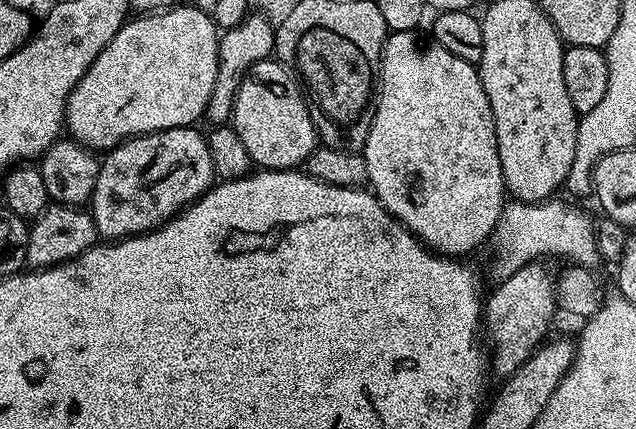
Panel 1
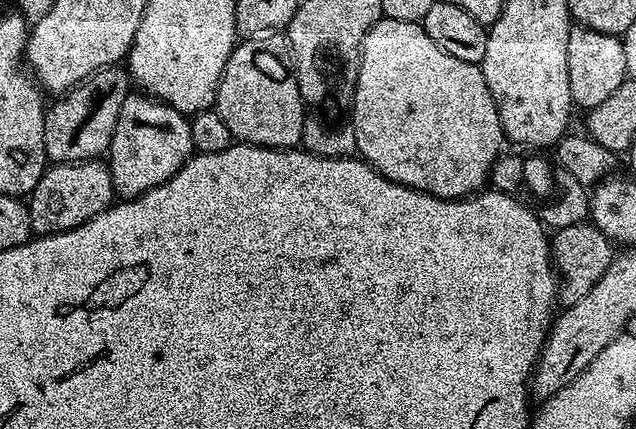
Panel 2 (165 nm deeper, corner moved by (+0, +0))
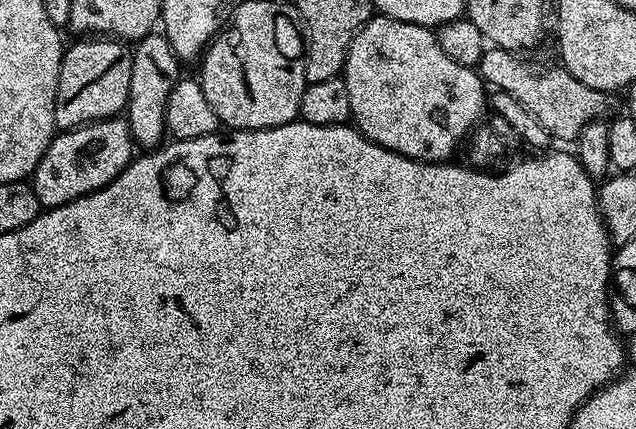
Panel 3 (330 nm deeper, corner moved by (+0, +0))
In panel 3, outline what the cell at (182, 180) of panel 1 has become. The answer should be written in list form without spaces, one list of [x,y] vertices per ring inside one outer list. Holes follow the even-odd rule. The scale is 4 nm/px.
[[[153,30],[148,36],[135,41],[130,70],[130,90],[126,105],[126,119],[132,131],[133,141],[141,144],[141,149],[148,150],[159,145],[165,139],[166,102],[172,93],[172,87],[181,79],[181,61],[176,59],[167,38],[159,31]]]

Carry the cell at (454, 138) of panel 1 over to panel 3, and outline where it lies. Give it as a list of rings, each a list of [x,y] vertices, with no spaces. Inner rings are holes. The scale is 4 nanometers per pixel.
[[[379,14],[373,15],[371,20],[366,21],[360,27],[360,33],[350,42],[350,50],[348,57],[344,63],[344,71],[342,73],[344,81],[346,82],[346,90],[350,94],[350,110],[352,115],[350,117],[351,123],[359,128],[360,133],[366,138],[370,138],[378,146],[394,150],[403,156],[409,156],[415,160],[431,160],[433,162],[448,162],[453,159],[452,156],[456,152],[456,147],[461,147],[462,141],[469,135],[470,130],[475,129],[481,123],[484,108],[486,112],[486,84],[481,79],[476,68],[467,68],[466,66],[458,66],[458,62],[454,62],[454,58],[449,58],[445,52],[442,51],[442,46],[438,46],[436,41],[436,34],[433,29],[423,28],[417,24],[410,22],[398,22],[389,16],[382,16]]]

